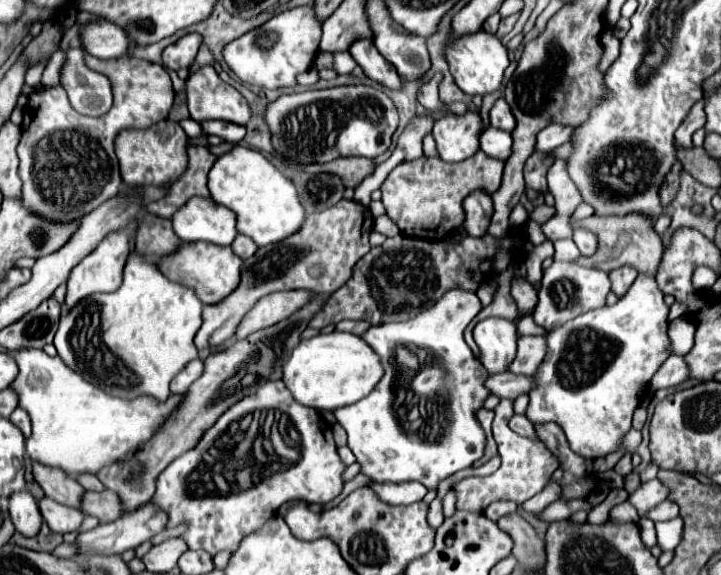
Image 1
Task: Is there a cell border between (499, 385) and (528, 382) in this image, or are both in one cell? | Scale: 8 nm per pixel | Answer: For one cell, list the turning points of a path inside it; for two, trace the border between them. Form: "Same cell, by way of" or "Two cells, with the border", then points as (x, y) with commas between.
Same cell, by way of (513, 384)

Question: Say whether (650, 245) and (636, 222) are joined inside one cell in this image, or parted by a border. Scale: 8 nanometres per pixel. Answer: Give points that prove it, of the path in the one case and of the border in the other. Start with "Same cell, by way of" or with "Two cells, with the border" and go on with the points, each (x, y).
Same cell, by way of (645, 234)

